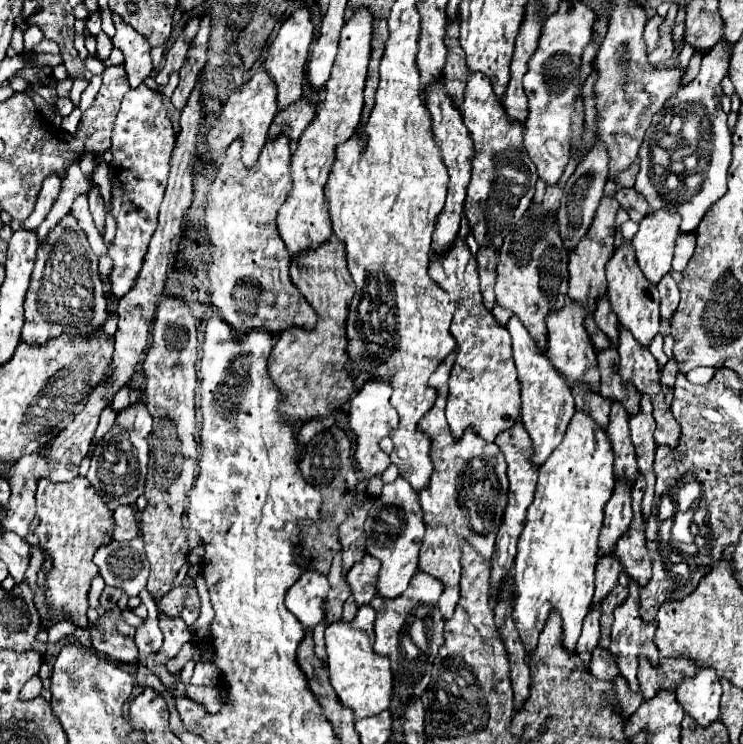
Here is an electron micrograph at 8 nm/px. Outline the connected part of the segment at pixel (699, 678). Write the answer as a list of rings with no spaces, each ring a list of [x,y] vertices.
[[[701,667],[693,679],[685,679],[675,691],[677,703],[699,727],[709,727],[719,717],[721,683],[713,669]]]

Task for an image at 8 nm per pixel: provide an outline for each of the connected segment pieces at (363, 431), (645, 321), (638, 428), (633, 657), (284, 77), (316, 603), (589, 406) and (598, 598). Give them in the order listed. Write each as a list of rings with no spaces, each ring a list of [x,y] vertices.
[[[387,381],[365,383],[363,389],[355,393],[355,397],[351,399],[351,407],[349,407],[349,429],[351,429],[353,439],[355,439],[353,459],[355,459],[357,471],[363,475],[363,479],[369,481],[369,487],[365,491],[371,497],[379,495],[379,491],[383,487],[381,473],[387,469],[387,465],[391,465],[389,455],[385,455],[379,449],[379,439],[387,437],[389,431],[393,431],[393,427],[397,427],[397,411],[389,403],[389,391],[391,391],[391,385]]]
[[[631,243],[621,245],[607,263],[607,299],[617,321],[633,333],[641,347],[649,347],[653,337],[659,333],[659,295],[657,287],[649,287],[647,279],[641,275],[637,261],[633,261]]]
[[[645,395],[641,397],[641,411],[639,415],[631,417],[631,443],[635,447],[635,455],[637,455],[637,463],[639,463],[639,473],[645,477],[647,487],[645,487],[645,495],[643,495],[643,519],[649,517],[651,513],[651,503],[653,503],[653,487],[655,487],[655,473],[653,473],[653,457],[655,457],[655,443],[653,443],[653,431],[655,431],[655,423],[653,423],[653,415],[651,415],[651,403],[649,399],[645,399]]]
[[[629,583],[629,597],[627,601],[617,607],[615,611],[615,621],[613,621],[613,627],[611,627],[611,655],[615,657],[615,663],[619,667],[619,675],[627,679],[629,683],[629,689],[633,693],[639,691],[637,687],[637,665],[639,665],[639,657],[643,655],[653,667],[657,667],[661,663],[661,657],[657,655],[657,647],[653,643],[653,635],[655,635],[655,623],[645,623],[639,615],[639,587],[635,583]]]
[[[299,7],[285,23],[281,23],[275,39],[271,41],[267,49],[267,59],[263,63],[267,75],[277,85],[277,109],[283,111],[295,101],[301,99],[303,93],[303,79],[305,79],[305,63],[309,55],[309,45],[313,41],[313,23],[311,23],[311,11],[307,7]]]
[[[305,571],[287,591],[285,607],[301,621],[301,625],[315,627],[321,623],[321,615],[325,615],[325,591],[329,591],[327,577],[317,575],[317,571]]]
[[[577,387],[577,391],[573,391],[575,397],[575,409],[587,413],[591,419],[597,421],[597,425],[601,429],[607,427],[609,423],[609,399],[603,399],[601,395],[589,395],[589,391],[585,391],[583,387]]]
[[[613,555],[601,559],[597,563],[597,571],[595,571],[595,595],[593,595],[593,603],[591,607],[599,605],[617,585],[621,573],[621,565],[617,563],[617,559],[613,559]]]

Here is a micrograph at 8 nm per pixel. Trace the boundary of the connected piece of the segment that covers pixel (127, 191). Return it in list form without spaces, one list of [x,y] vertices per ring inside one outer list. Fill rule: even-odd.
[[[145,83],[137,89],[131,89],[121,101],[121,109],[117,113],[111,133],[111,215],[117,221],[117,235],[109,245],[109,257],[113,259],[111,291],[115,297],[123,297],[133,287],[141,271],[149,239],[157,229],[157,213],[167,187],[173,147],[175,133],[167,117],[161,93],[149,89]]]

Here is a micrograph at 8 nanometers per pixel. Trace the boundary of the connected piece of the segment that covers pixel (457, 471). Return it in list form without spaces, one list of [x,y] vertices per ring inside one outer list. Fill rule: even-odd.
[[[451,353],[445,363],[429,377],[429,385],[437,391],[437,401],[433,409],[425,415],[425,433],[431,437],[431,461],[435,465],[431,483],[419,495],[425,521],[425,539],[419,553],[419,571],[439,579],[443,583],[443,595],[437,603],[443,619],[453,617],[453,609],[459,599],[459,582],[461,578],[461,548],[459,535],[463,529],[471,531],[473,547],[485,559],[493,557],[497,529],[501,525],[505,507],[507,507],[507,467],[503,451],[495,443],[485,443],[473,431],[465,431],[461,441],[453,441],[447,421],[445,421],[445,395],[449,381],[449,367],[453,365],[455,353]],[[461,485],[461,495],[459,495]]]

